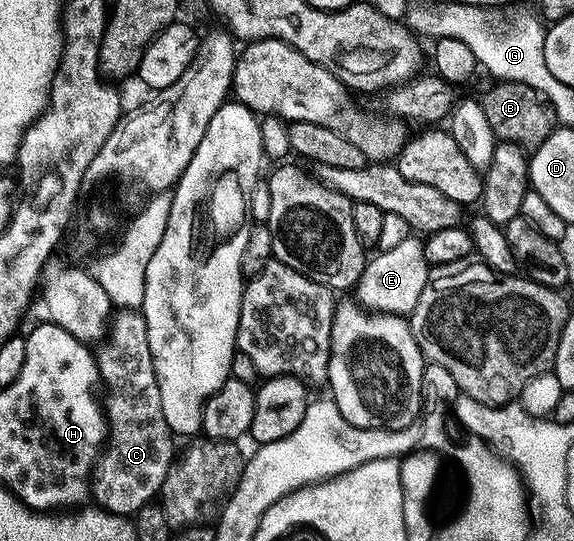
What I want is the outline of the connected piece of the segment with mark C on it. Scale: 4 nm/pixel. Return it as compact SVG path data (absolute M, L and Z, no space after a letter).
M116 311L109 320L109 331L99 346L97 363L99 380L102 387L103 384L107 387L105 419L109 435L105 440L107 449L97 461L98 471L103 471L103 477L99 484L97 480L90 485L89 492L93 500L95 496L94 503L103 511L130 517L160 495L177 456L176 441L165 422L165 414L161 414L161 394L155 381L149 330L142 311Z

